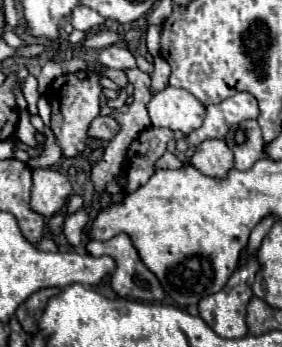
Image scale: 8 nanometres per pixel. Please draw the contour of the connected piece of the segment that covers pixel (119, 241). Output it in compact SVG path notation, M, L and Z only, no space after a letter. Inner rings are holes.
M118 233L108 241L88 241L88 253L94 257L108 255L116 261L112 273L112 289L120 297L138 299L138 301L162 301L164 289L158 277L140 261L138 251L134 249L126 233Z

